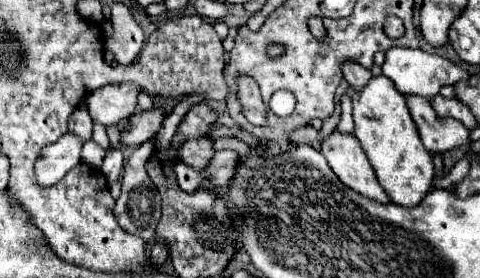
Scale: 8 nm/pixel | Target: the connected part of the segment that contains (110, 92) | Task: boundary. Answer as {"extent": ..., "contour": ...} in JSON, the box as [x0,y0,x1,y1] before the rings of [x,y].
{"extent":[86,82,142,126],"contour":[[[134,82],[106,84],[86,98],[86,106],[94,122],[102,126],[112,126],[118,124],[122,118],[130,118],[136,112],[136,98],[140,92],[142,88]]]}

